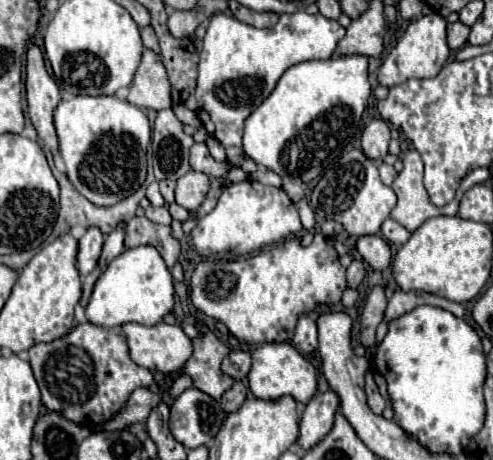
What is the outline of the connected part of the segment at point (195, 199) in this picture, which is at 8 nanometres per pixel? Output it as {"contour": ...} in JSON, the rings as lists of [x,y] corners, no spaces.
{"contour":[[[188,171],[184,177],[178,179],[178,195],[176,195],[176,203],[188,211],[196,211],[206,193],[208,193],[210,181],[204,173],[198,171]]]}

